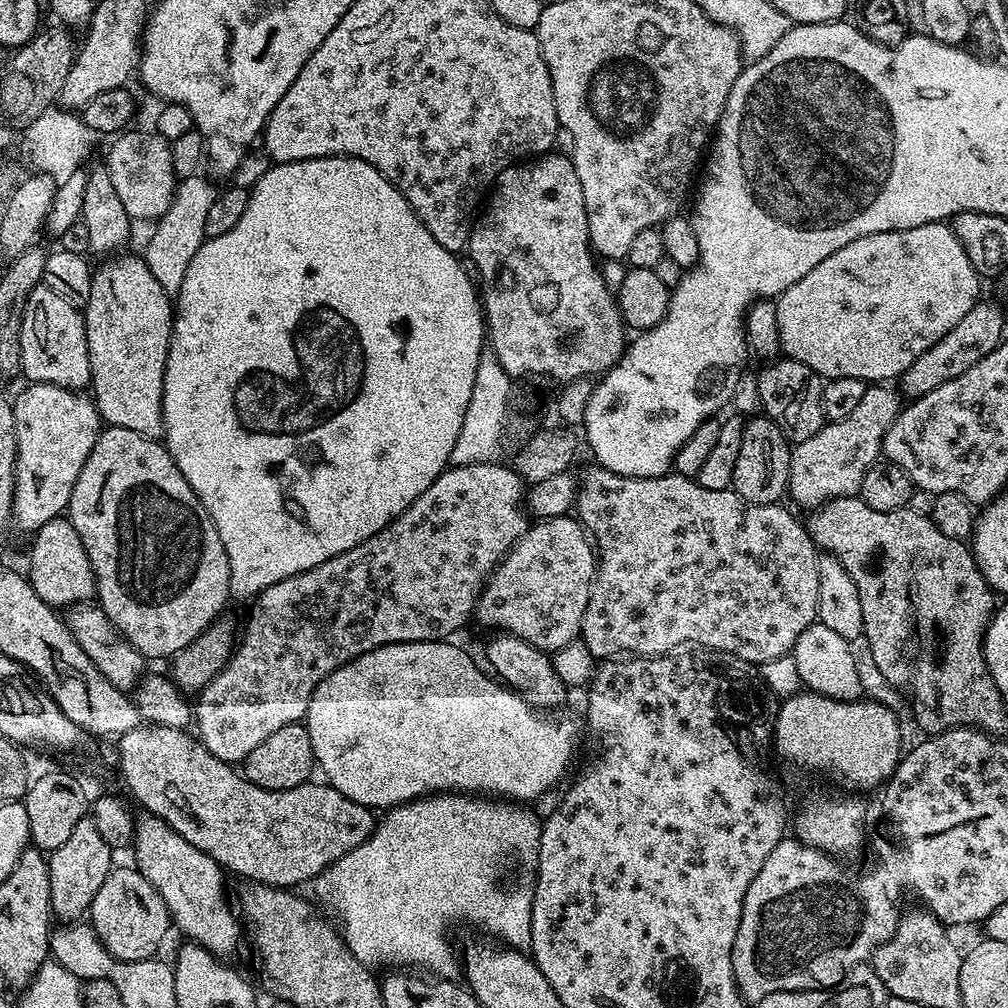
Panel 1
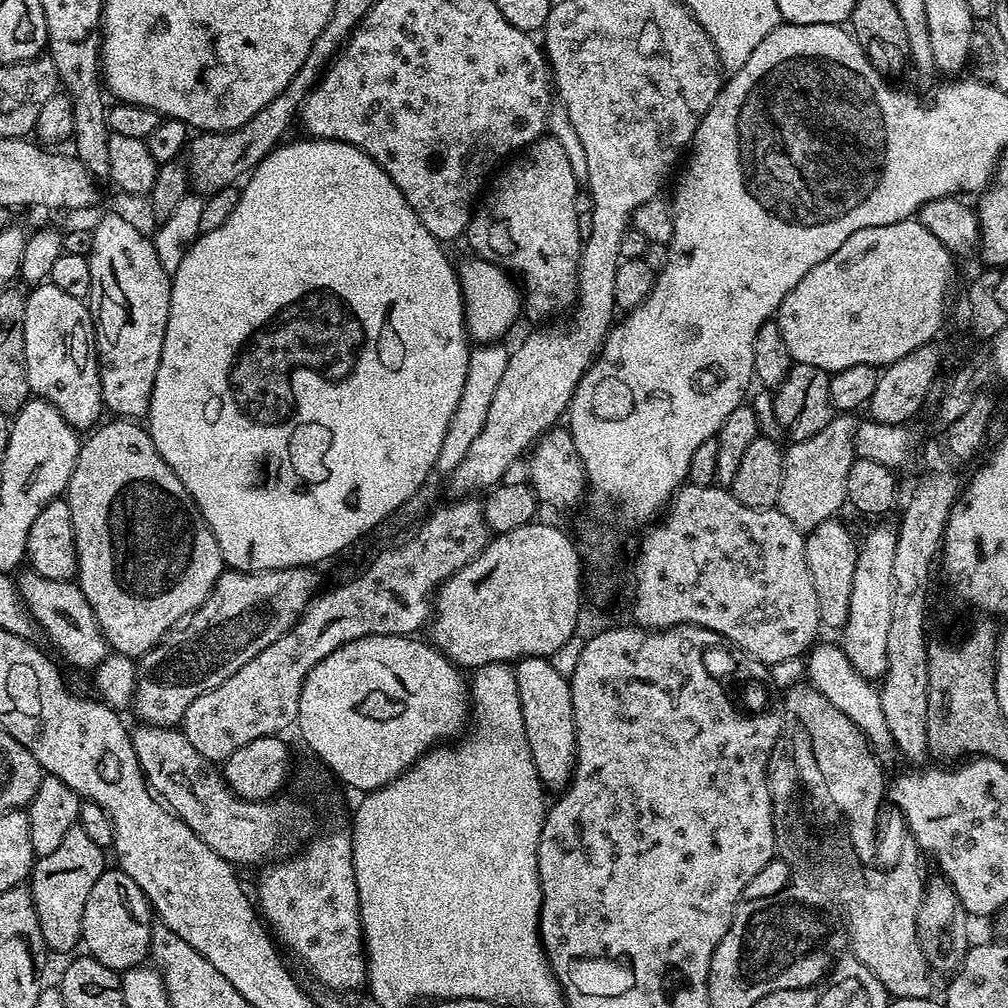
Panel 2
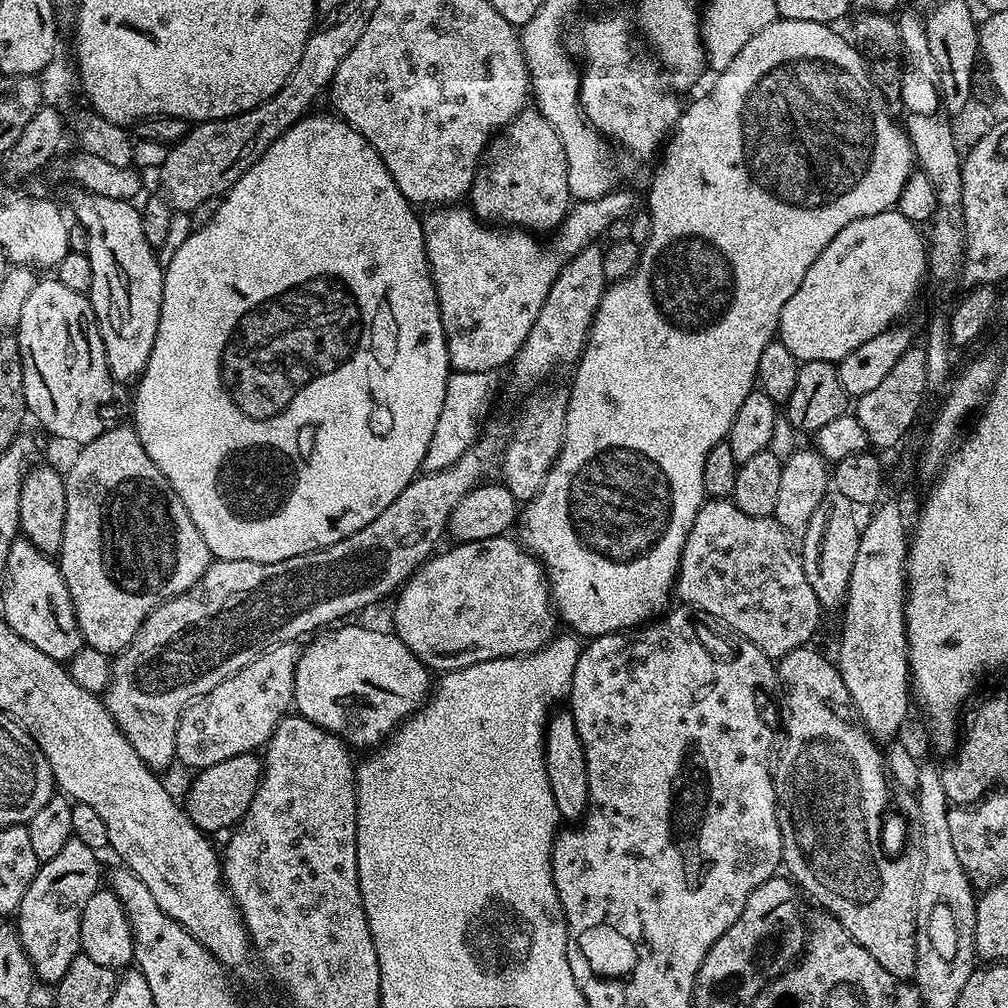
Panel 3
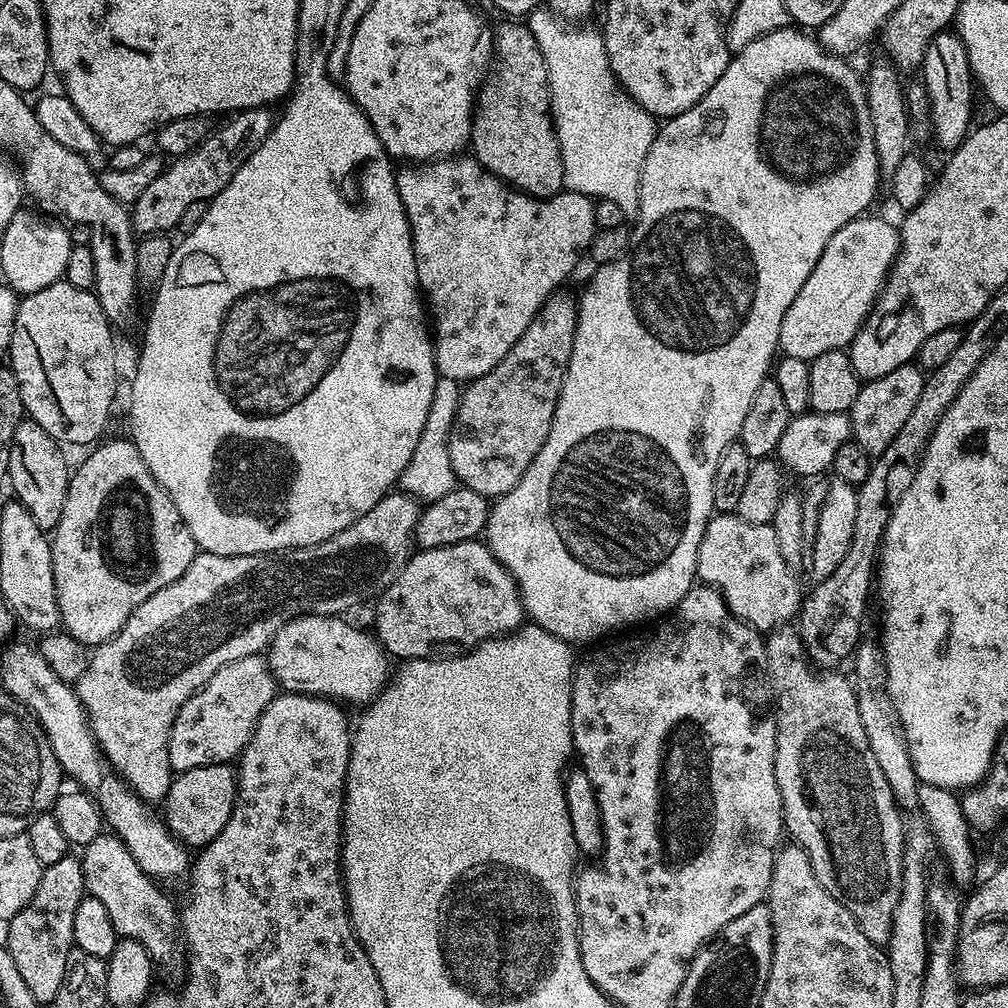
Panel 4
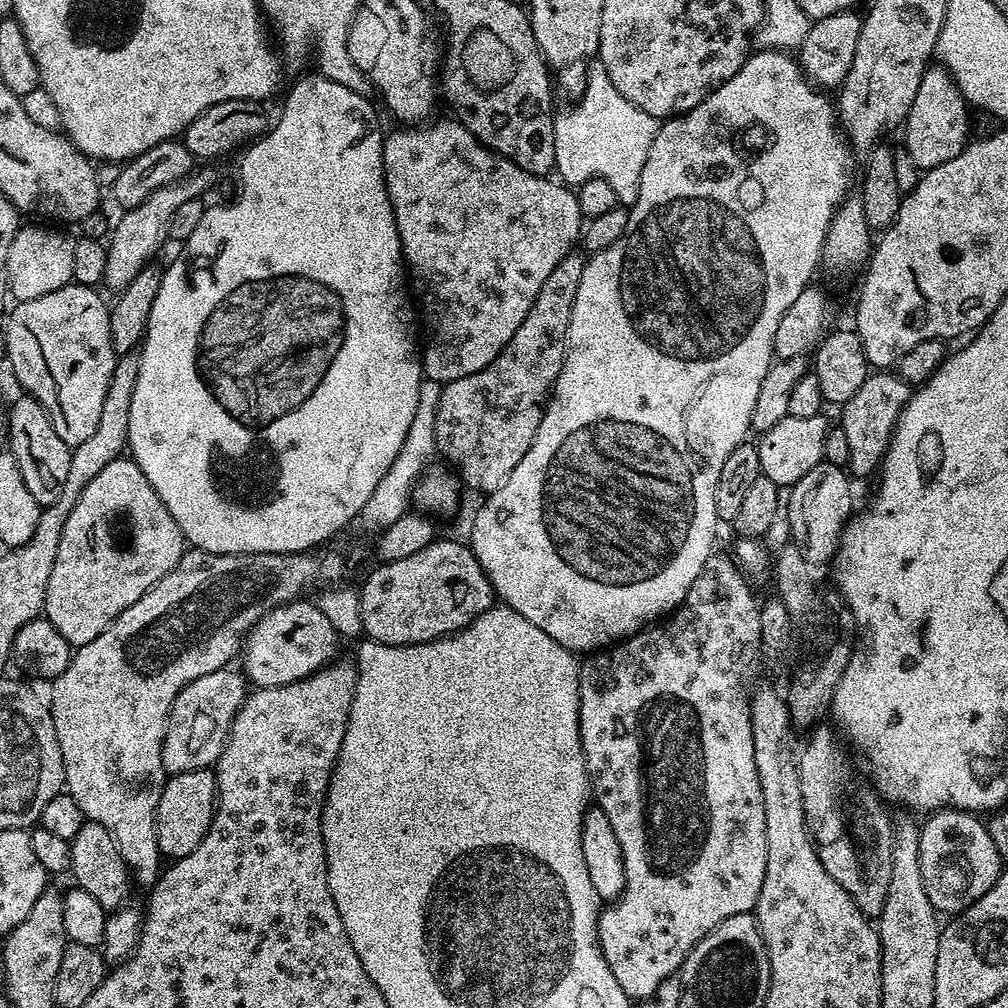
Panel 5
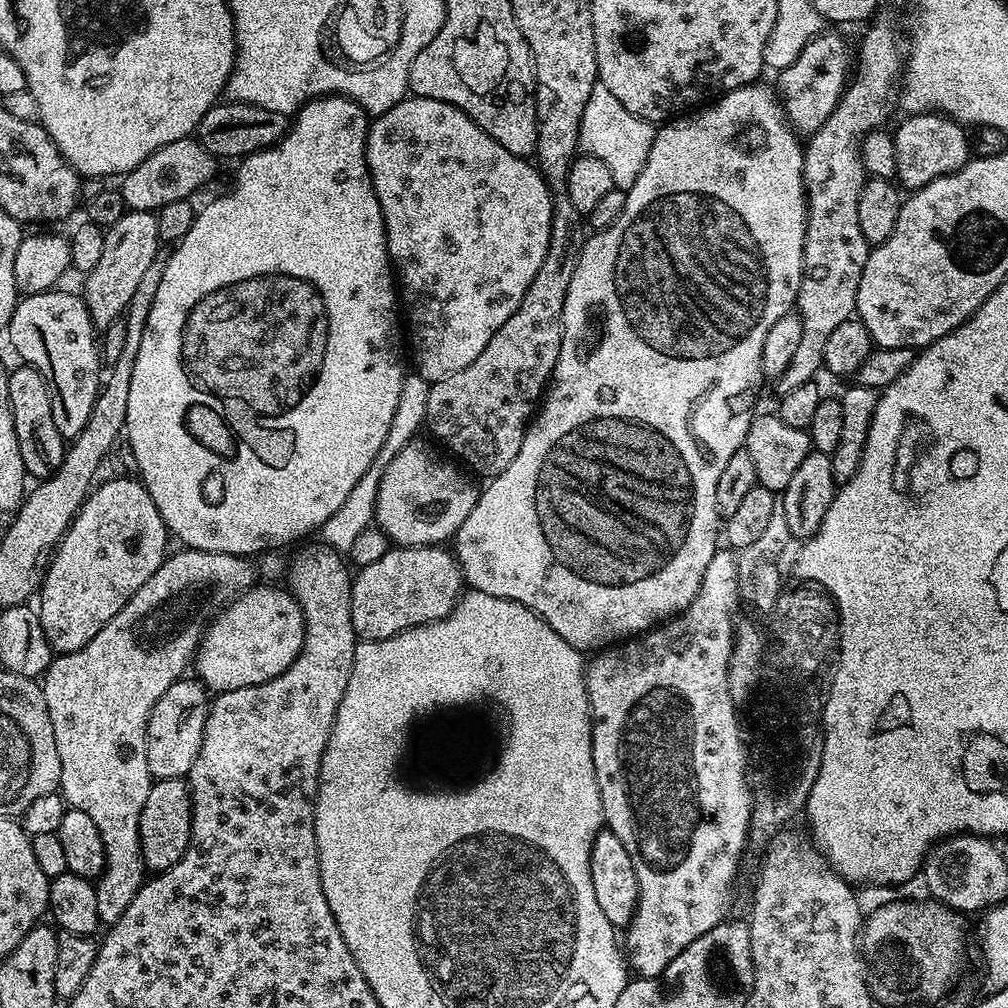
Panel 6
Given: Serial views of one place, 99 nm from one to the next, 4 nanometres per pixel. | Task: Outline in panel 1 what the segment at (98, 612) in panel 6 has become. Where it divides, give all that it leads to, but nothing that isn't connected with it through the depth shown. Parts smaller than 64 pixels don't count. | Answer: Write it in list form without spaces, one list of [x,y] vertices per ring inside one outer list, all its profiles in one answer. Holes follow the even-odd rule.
[[[111,426],[101,431],[100,437],[94,442],[94,450],[90,450],[90,458],[86,458],[86,466],[82,466],[82,474],[78,474],[78,482],[74,482],[74,494],[70,494],[70,502],[66,509],[66,519],[78,530],[78,538],[82,538],[82,546],[86,546],[86,554],[90,558],[90,566],[96,575],[95,599],[98,606],[114,622],[117,630],[149,661],[171,658],[190,644],[200,633],[205,632],[212,621],[221,615],[224,603],[230,600],[228,587],[230,586],[230,562],[226,558],[226,550],[222,546],[222,538],[218,538],[218,530],[206,514],[198,494],[182,478],[182,470],[168,453],[167,447],[160,440],[151,440],[142,434],[134,434],[134,430],[122,430]]]

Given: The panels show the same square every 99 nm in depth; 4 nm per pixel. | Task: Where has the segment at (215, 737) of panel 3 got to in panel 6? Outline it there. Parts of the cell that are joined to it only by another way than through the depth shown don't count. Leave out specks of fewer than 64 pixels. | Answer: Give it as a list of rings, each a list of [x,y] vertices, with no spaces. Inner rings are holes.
[[[188,679],[176,680],[174,686],[154,702],[154,710],[150,710],[146,726],[146,762],[153,781],[187,777],[190,766],[194,766],[194,758],[198,758],[198,750],[202,750],[210,696],[199,679]]]

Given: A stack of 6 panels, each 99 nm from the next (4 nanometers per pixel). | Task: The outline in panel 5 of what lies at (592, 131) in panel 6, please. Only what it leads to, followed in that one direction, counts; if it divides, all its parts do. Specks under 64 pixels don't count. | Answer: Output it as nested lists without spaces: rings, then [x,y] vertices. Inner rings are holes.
[[[602,66],[589,67],[584,82],[584,93],[573,104],[576,105],[565,116],[557,115],[554,120],[555,175],[569,186],[579,186],[594,178],[602,179],[610,184],[621,205],[631,206],[638,198],[642,166],[646,166],[646,158],[650,154],[650,146],[654,146],[654,138],[658,134],[661,121],[646,114],[646,110],[638,110],[634,102],[622,98],[622,94],[618,94],[618,86],[610,82],[610,74],[606,74]]]

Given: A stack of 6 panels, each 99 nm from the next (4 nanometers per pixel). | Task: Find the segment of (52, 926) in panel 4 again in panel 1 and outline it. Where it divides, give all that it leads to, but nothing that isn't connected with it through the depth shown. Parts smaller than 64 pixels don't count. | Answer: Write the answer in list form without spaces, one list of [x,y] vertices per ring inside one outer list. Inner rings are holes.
[[[91,815],[84,816],[78,826],[74,826],[74,834],[70,834],[67,842],[62,842],[58,850],[48,856],[48,877],[50,878],[50,902],[52,914],[60,922],[76,922],[80,916],[91,909],[94,894],[106,882],[106,878],[114,867],[114,850],[98,834],[98,826],[94,826]]]

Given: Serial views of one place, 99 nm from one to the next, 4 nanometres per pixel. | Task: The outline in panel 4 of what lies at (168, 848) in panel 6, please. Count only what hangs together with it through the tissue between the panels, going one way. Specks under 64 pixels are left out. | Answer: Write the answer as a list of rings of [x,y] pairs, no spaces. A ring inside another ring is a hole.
[[[231,763],[198,766],[173,775],[170,790],[162,801],[162,818],[170,831],[176,833],[177,840],[189,849],[199,850],[222,834],[222,826],[230,822],[235,804],[236,768]]]

